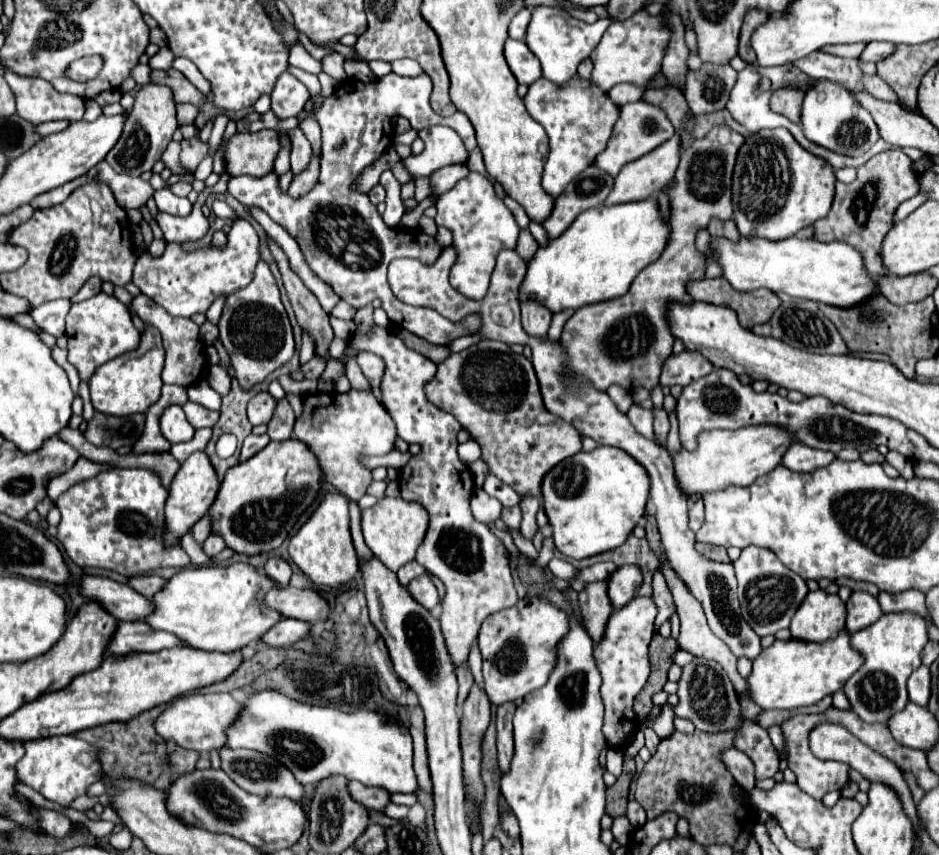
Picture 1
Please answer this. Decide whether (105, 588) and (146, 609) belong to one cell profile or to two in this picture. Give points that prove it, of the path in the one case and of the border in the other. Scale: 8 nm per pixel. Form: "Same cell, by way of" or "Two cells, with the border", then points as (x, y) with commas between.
Same cell, by way of (119, 596), (139, 602)

